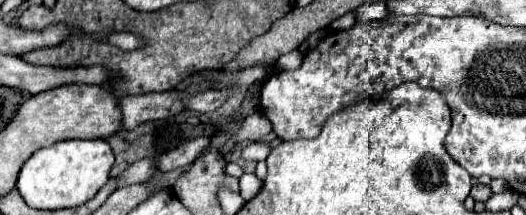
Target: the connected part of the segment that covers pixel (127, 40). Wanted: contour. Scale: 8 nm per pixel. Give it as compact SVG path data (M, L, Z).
M127 32L111 34L111 36L109 36L109 42L113 42L115 46L121 46L123 50L133 50L133 48L141 48L141 46L143 46L141 38L133 36L133 34L127 34Z

